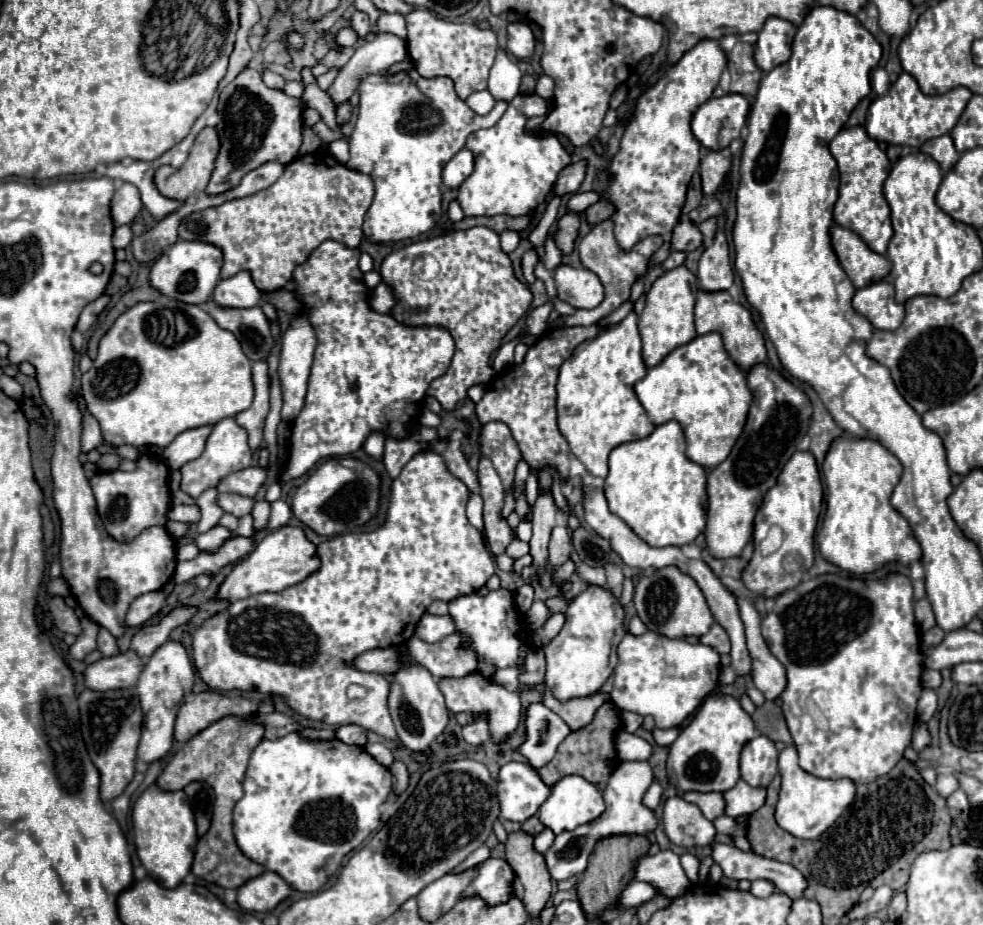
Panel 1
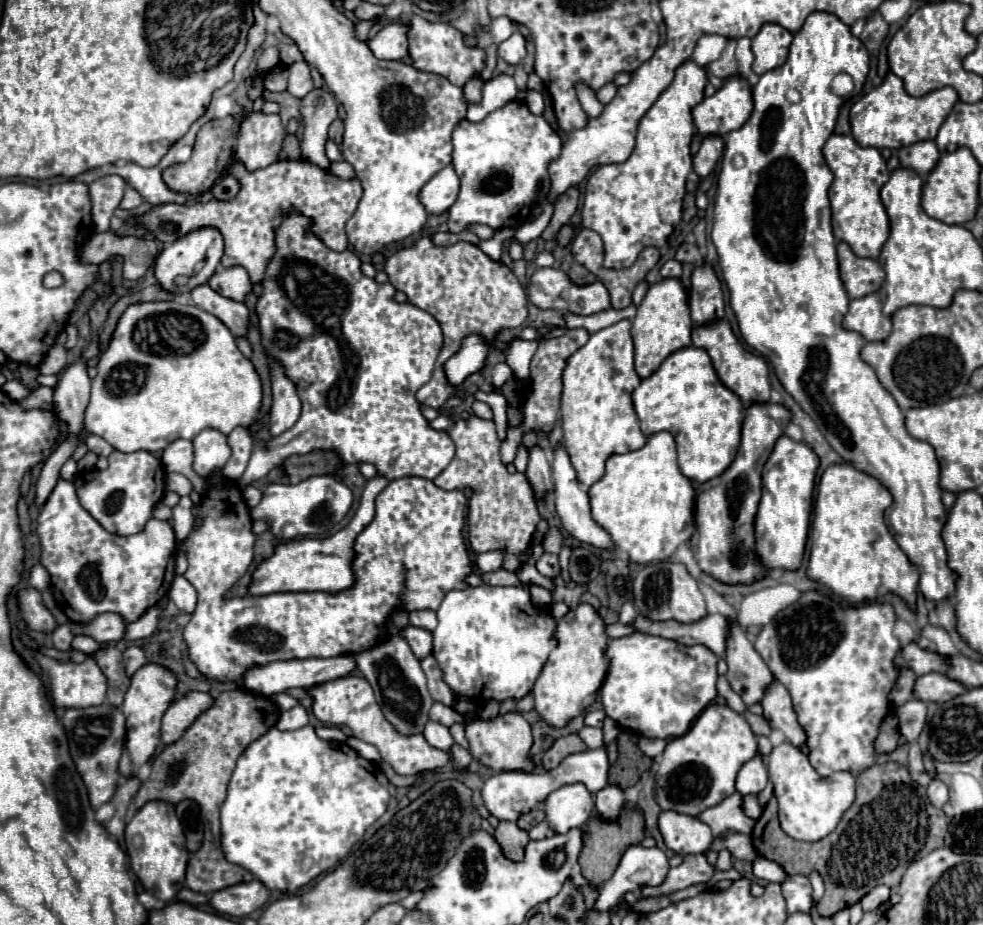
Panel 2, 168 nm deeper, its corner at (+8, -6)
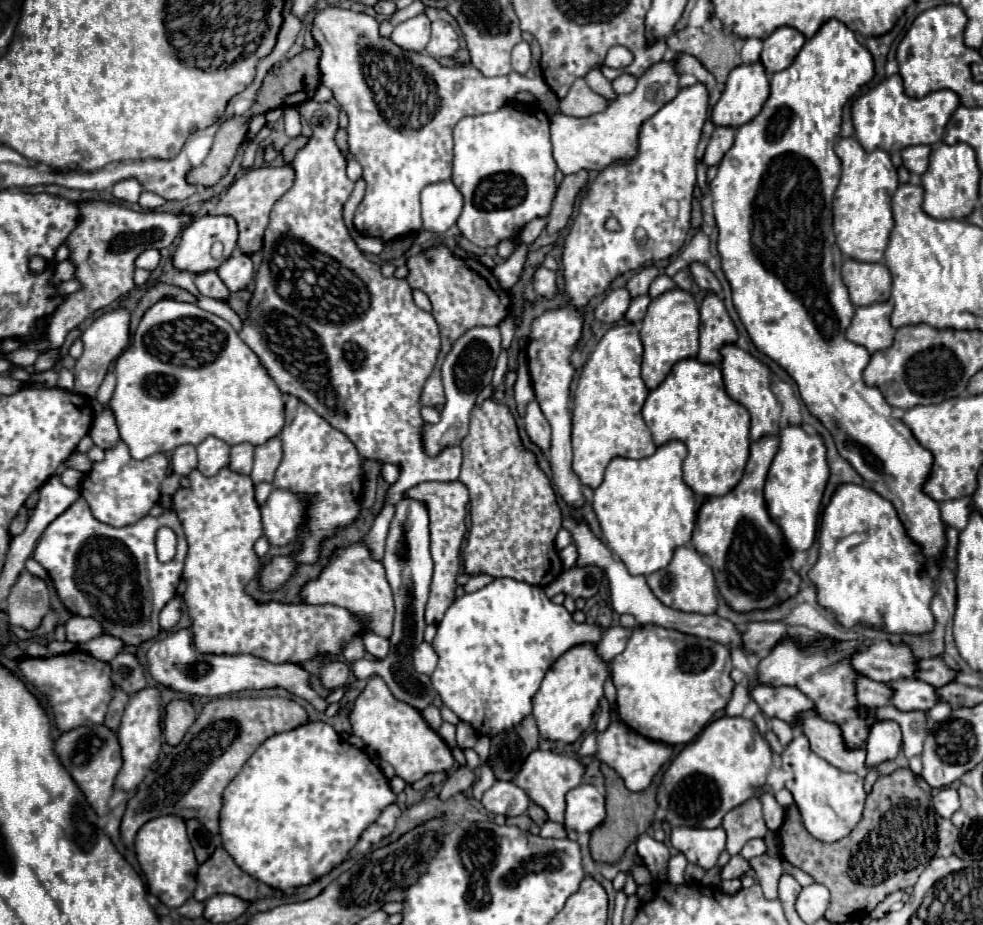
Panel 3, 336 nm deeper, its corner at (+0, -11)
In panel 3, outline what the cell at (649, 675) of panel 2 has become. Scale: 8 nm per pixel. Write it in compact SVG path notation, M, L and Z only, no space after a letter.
M655 624L635 626L625 652L613 660L619 718L645 738L687 744L729 702L735 688L731 668L731 654L723 644Z

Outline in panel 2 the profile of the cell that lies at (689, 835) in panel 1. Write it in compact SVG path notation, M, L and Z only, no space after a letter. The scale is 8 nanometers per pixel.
M661 811L659 831L667 849L679 855L705 853L713 841L709 825L701 823L697 817L681 815L677 811Z

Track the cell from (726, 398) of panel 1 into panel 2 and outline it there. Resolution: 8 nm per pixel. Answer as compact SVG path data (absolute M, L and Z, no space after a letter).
M691 345L671 353L651 377L641 379L633 391L633 405L645 435L669 431L675 437L679 469L687 479L705 483L721 475L735 459L743 423L743 403L719 381L705 349Z

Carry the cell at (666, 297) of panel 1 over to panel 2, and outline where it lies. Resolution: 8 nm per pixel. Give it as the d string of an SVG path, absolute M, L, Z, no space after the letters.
M663 279L649 287L643 303L637 309L637 315L633 319L631 337L635 343L635 371L641 379L649 377L667 355L671 355L677 349L691 345L691 327L693 321L689 317L689 305L687 305L687 293L679 279Z

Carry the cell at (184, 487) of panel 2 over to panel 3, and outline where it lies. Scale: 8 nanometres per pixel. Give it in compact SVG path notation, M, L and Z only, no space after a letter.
M172 474L172 479L171 478L164 479L164 481L160 486L161 495L170 495L170 496L173 495L181 486L180 479L181 476L177 474Z

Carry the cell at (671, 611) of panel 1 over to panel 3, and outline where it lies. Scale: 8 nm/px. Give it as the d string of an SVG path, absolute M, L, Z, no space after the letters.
M689 546L675 548L675 554L669 566L649 574L647 584L653 590L653 594L669 608L677 608L681 612L697 612L697 614L713 614L717 610L713 570L695 548L689 548Z

